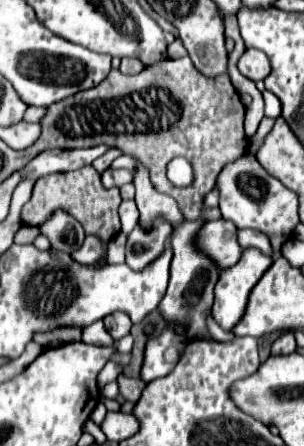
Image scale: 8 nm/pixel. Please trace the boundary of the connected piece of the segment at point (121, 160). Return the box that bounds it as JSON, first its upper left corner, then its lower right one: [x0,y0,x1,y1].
[112,155,136,173]

